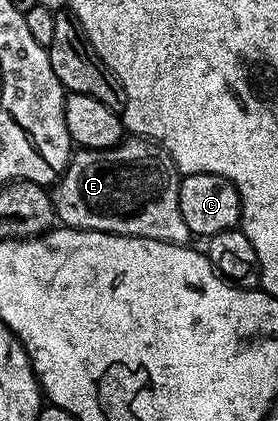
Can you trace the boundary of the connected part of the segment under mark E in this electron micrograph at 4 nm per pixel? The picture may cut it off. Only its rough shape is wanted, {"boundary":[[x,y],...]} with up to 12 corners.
{"boundary":[[158,143],[76,150],[58,222],[192,242],[181,172]]}

